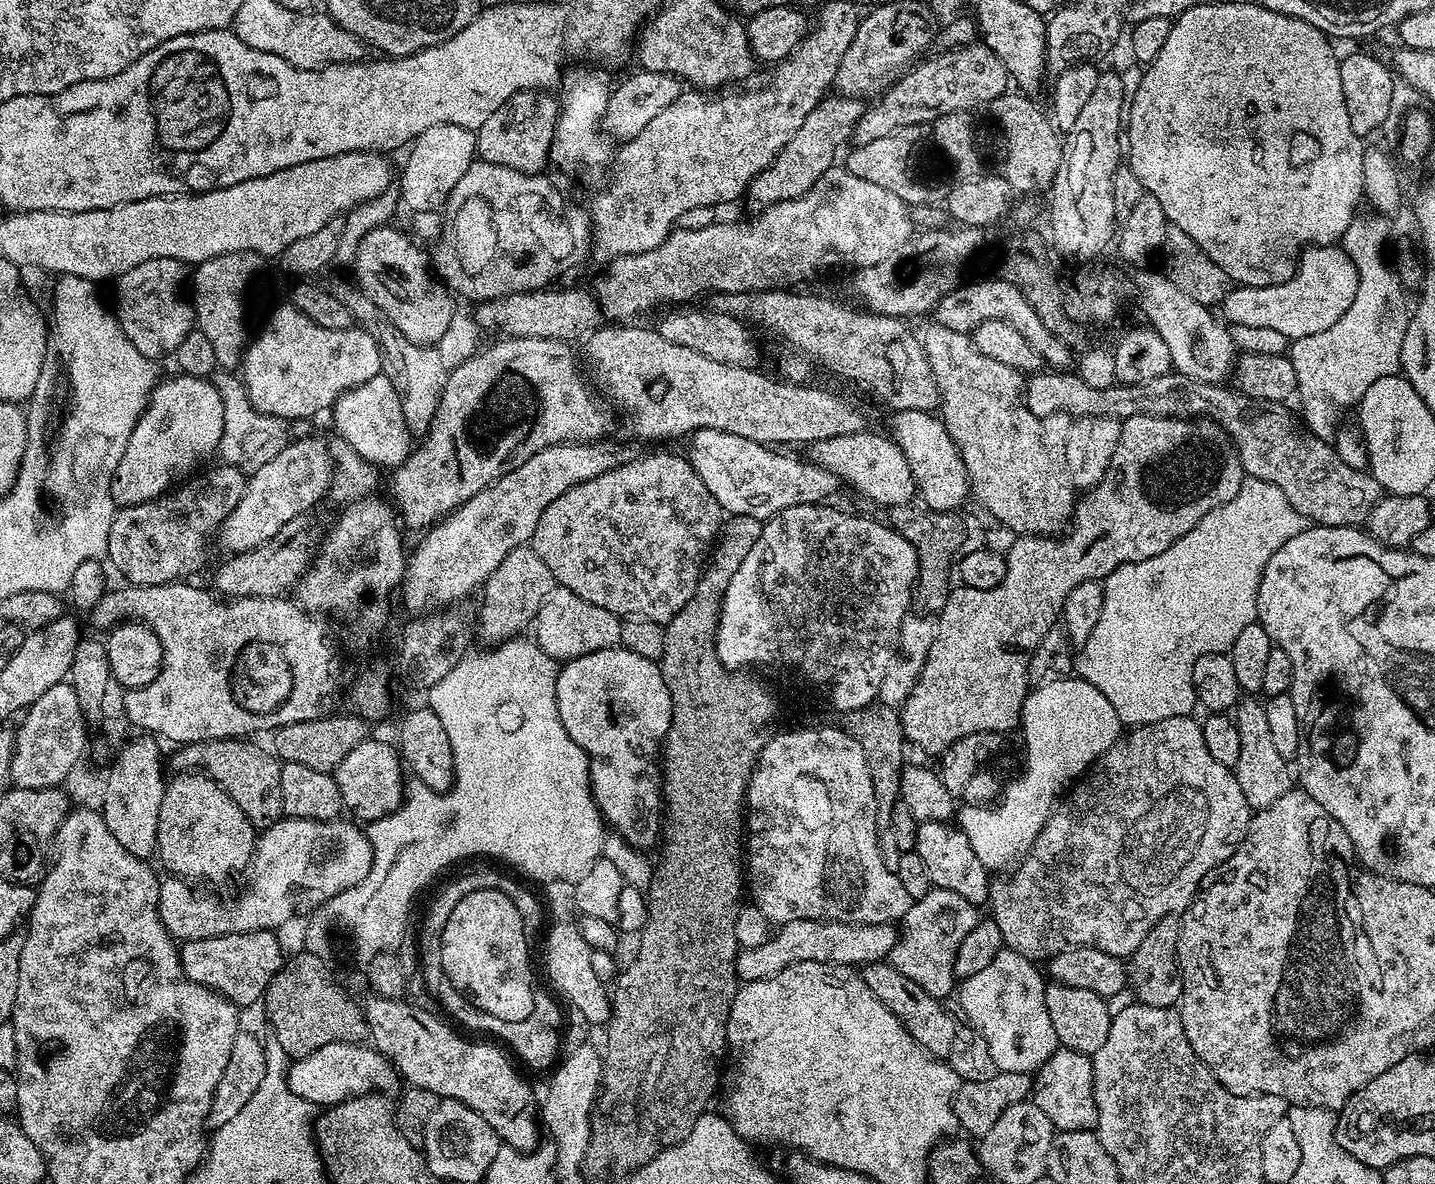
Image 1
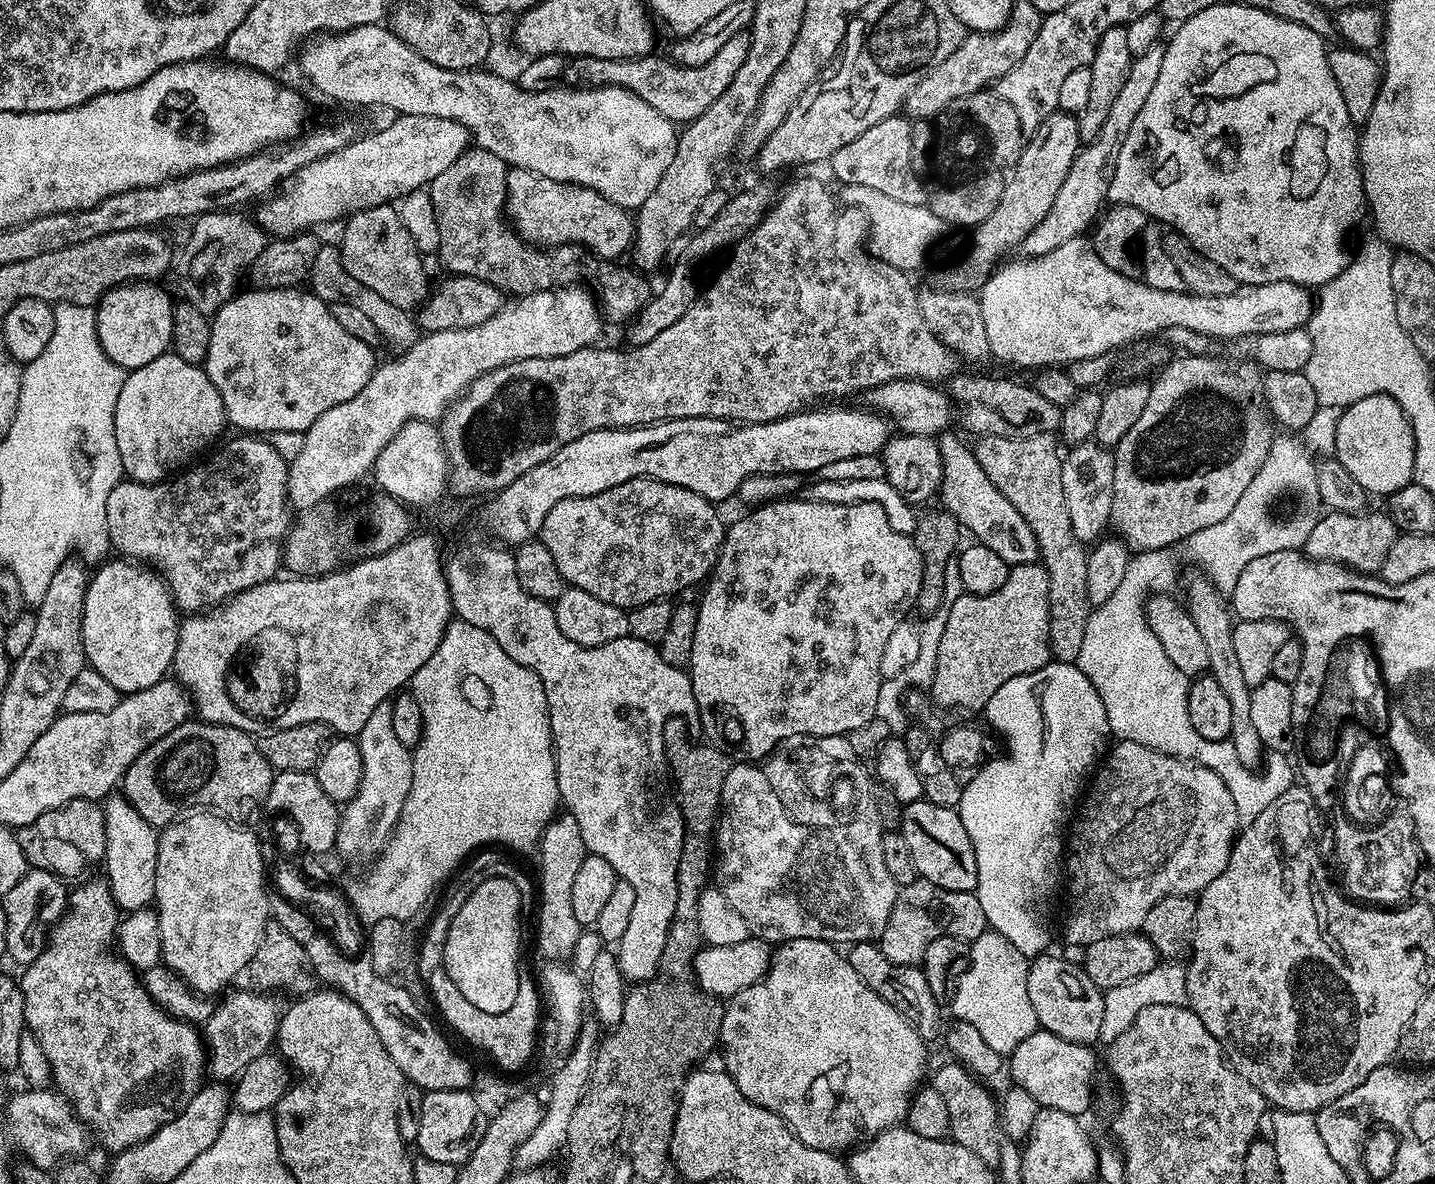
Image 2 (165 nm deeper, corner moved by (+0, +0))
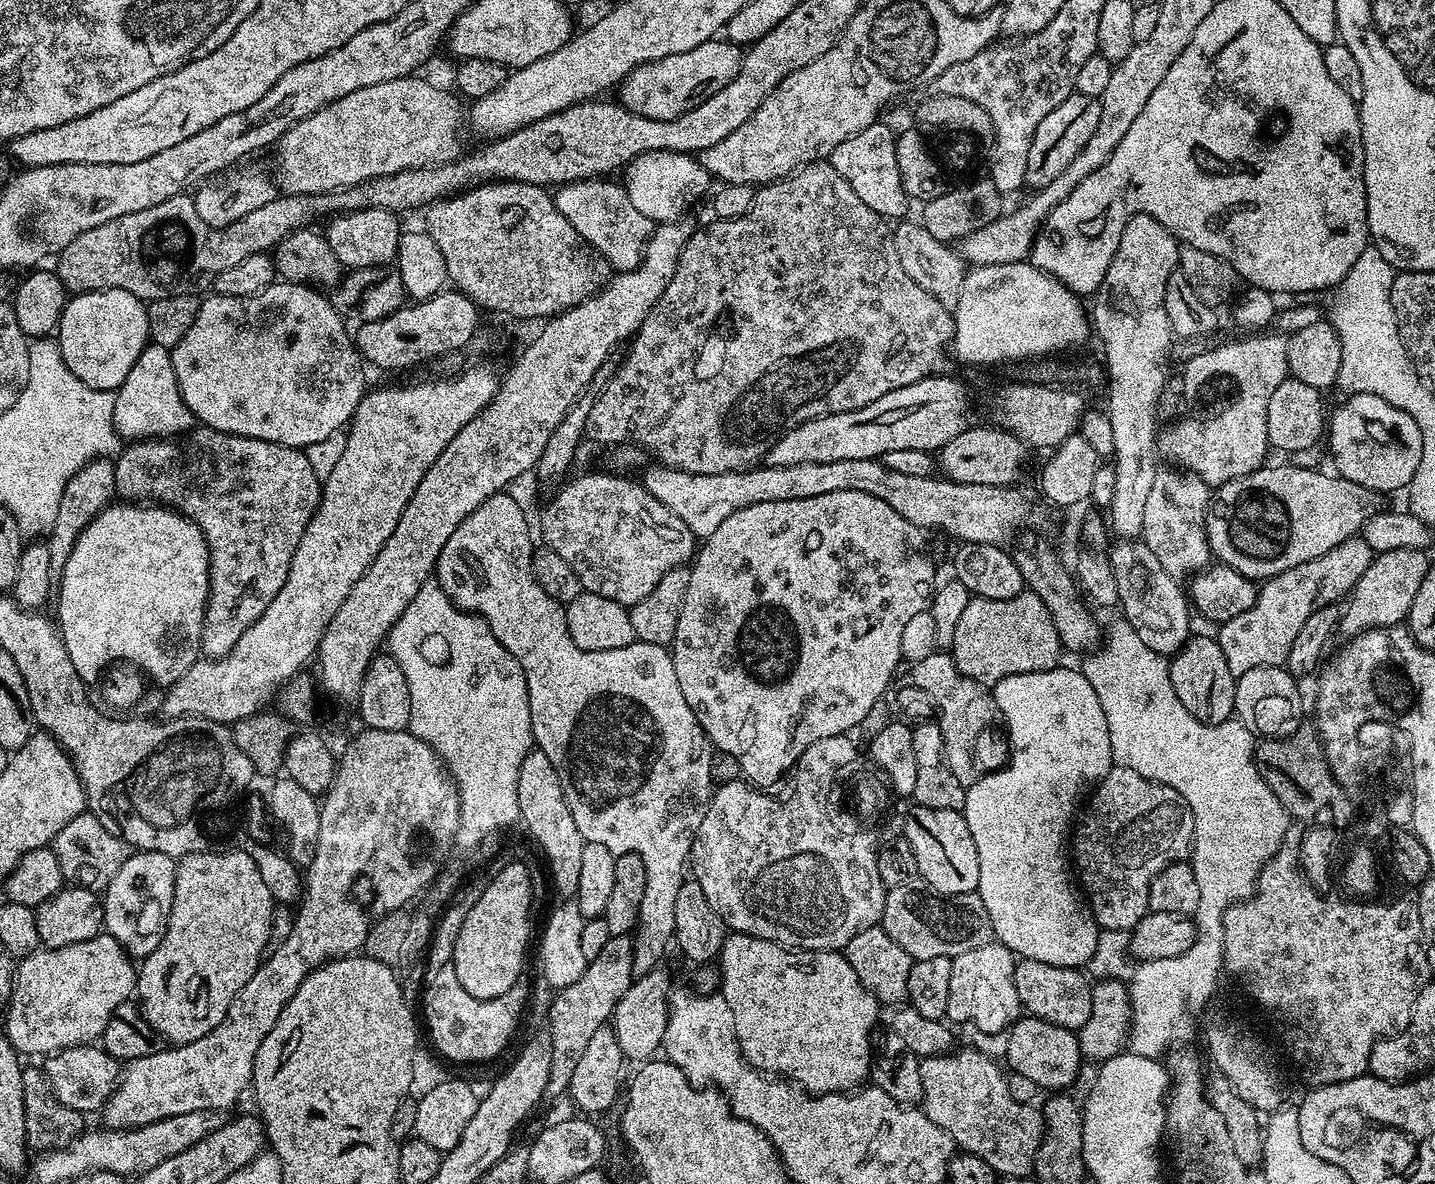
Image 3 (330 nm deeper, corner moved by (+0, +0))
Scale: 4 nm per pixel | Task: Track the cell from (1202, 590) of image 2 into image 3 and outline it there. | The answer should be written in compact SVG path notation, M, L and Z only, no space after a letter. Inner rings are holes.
M1164 466L1157 471L1154 486L1146 501L1146 511L1142 521L1142 539L1162 567L1174 577L1195 574L1209 567L1213 559L1208 548L1208 535L1204 529L1204 520L1208 517L1210 486L1202 478L1193 476L1184 470Z

